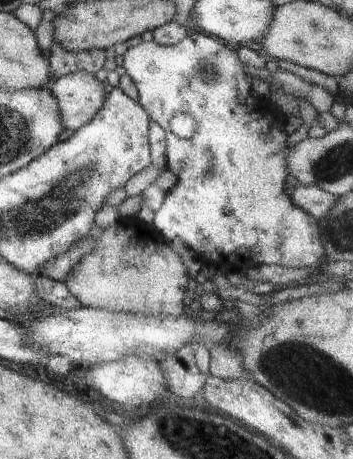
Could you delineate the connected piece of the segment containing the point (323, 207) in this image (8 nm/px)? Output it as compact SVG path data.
M296 185L296 187L288 189L288 192L292 203L298 205L302 211L306 211L315 219L324 217L336 203L336 196L330 195L330 193L326 193L326 191L315 186Z

